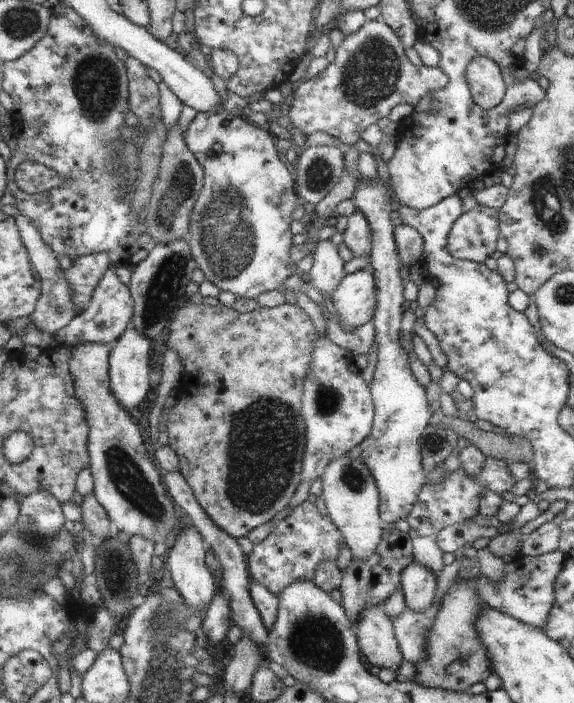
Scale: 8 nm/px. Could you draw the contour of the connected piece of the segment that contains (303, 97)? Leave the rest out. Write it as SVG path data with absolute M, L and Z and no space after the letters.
M367 21L367 24L343 39L336 48L336 60L327 68L309 80L302 82L292 94L291 107L288 114L290 127L297 128L301 134L309 136L315 132L326 132L340 140L343 144L355 144L361 140L361 132L367 130L379 120L388 118L395 106L399 104L416 105L423 96L447 88L450 77L441 68L425 65L415 66L407 54L398 33L384 21Z

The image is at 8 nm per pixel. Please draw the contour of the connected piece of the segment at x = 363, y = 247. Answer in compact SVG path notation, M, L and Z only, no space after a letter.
M357 212L348 218L346 231L342 238L346 246L353 253L353 257L368 257L370 259L373 246L371 225L362 212Z

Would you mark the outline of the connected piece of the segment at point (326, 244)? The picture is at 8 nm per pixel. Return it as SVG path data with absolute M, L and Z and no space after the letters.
M330 238L329 240L323 240L317 243L312 252L312 258L314 261L313 267L309 272L309 285L313 286L322 295L325 294L325 296L327 296L327 299L325 300L328 302L328 304L330 304L333 299L333 294L335 294L335 290L339 288L341 280L343 280L343 278L346 276L345 262L343 261L343 258L341 258L339 250L337 250L337 244L333 244Z

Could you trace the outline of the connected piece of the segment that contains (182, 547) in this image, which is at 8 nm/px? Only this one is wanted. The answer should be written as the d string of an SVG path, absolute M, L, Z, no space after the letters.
M190 524L189 527L183 526L179 536L176 537L174 546L169 550L167 556L167 568L171 572L174 586L181 592L181 596L187 600L187 606L193 610L205 610L211 604L216 590L215 575L205 564L207 556L207 544L201 532Z

